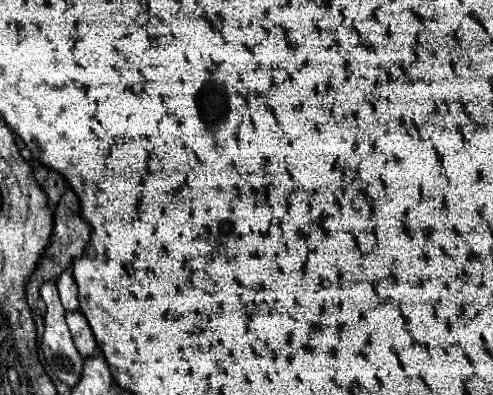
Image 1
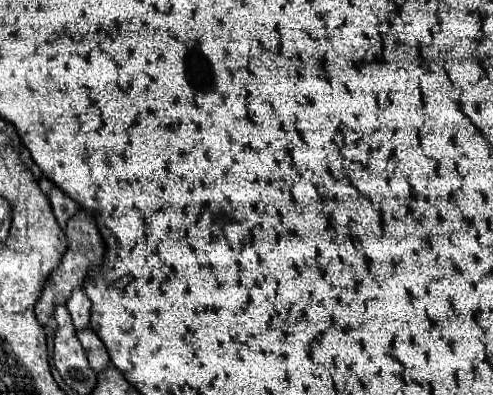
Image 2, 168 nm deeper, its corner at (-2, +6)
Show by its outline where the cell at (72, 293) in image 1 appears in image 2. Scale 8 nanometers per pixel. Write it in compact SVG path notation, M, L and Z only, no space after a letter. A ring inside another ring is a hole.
M73 290L71 298L67 300L67 310L73 318L73 324L77 330L83 330L89 326L89 316L91 316L91 302L85 296L83 290Z

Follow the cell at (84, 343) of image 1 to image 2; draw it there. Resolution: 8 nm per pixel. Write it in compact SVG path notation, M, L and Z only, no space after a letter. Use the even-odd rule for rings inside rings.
M85 328L85 330L79 330L77 332L77 336L79 336L79 340L81 340L81 344L83 344L83 348L85 348L85 352L87 352L87 358L89 358L89 364L91 364L91 368L99 374L101 370L105 370L107 366L109 366L109 354L107 354L107 348L103 346L103 342L101 342L101 338L89 328Z

